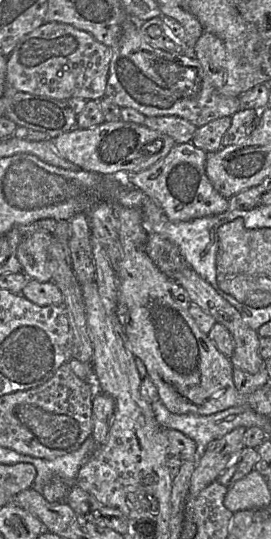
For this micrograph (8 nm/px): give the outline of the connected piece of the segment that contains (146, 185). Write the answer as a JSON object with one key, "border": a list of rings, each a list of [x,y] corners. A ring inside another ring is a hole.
{"border":[[[191,142],[176,144],[154,165],[141,172],[127,173],[124,180],[154,200],[172,222],[218,215],[228,210],[229,201],[210,182],[206,174],[207,158],[208,153]]]}

